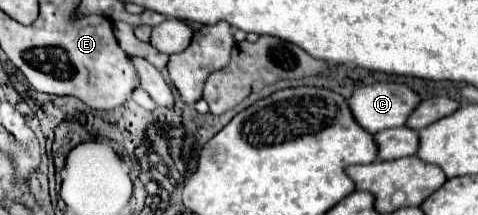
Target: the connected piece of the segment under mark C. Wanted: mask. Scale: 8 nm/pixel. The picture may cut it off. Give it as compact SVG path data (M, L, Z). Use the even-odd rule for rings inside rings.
M377 82L377 84L361 86L349 98L349 106L355 120L359 120L359 124L371 134L377 134L387 128L405 126L409 114L419 106L419 102L421 102L421 96L403 82Z

